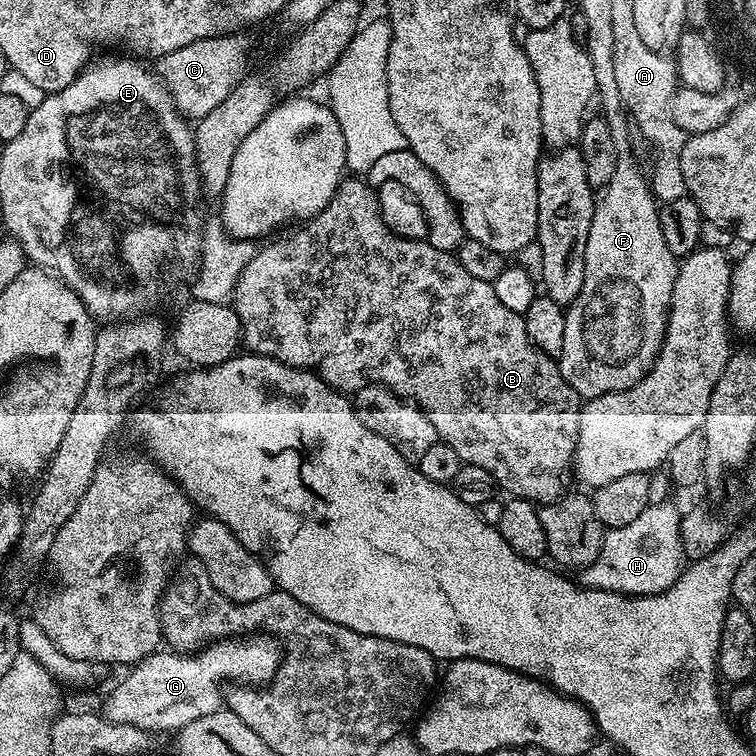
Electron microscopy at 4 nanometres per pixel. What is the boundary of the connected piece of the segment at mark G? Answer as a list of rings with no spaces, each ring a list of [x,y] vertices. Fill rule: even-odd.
[[[240,638],[235,642],[217,642],[215,644],[208,645],[207,648],[197,651],[195,654],[185,654],[175,650],[157,650],[152,655],[141,660],[139,664],[135,665],[131,669],[132,672],[108,697],[104,700],[104,709],[102,709],[102,715],[105,720],[109,720],[112,724],[125,724],[126,726],[134,726],[140,728],[142,731],[149,734],[155,734],[155,732],[169,732],[169,734],[175,734],[179,732],[182,726],[186,726],[190,722],[194,722],[194,718],[206,718],[206,714],[214,714],[215,712],[221,711],[222,708],[222,692],[220,696],[220,687],[223,686],[224,680],[236,680],[237,685],[240,686],[264,686],[269,682],[275,681],[276,673],[280,671],[280,661],[282,659],[281,653],[278,651],[277,645],[273,643],[271,639],[268,640],[256,640],[260,638]]]

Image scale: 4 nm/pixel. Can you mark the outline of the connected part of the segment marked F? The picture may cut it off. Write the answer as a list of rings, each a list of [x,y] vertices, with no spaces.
[[[621,159],[616,165],[614,174],[610,178],[607,188],[603,189],[602,195],[596,200],[596,209],[592,215],[590,222],[590,234],[586,238],[586,246],[584,247],[584,281],[582,282],[582,290],[567,305],[564,321],[566,322],[566,334],[562,338],[562,350],[558,357],[560,365],[560,373],[564,381],[568,383],[569,388],[575,390],[576,395],[581,398],[591,398],[601,396],[607,392],[617,392],[618,390],[626,390],[630,386],[634,386],[638,381],[646,375],[652,368],[652,364],[660,354],[660,347],[664,341],[664,331],[668,325],[668,307],[672,304],[672,291],[674,290],[674,282],[676,281],[676,269],[678,267],[677,257],[670,254],[670,246],[666,246],[666,242],[662,239],[662,228],[660,226],[660,208],[657,201],[653,197],[651,187],[646,180],[640,177],[640,172],[636,168],[632,168],[632,164],[628,160]]]

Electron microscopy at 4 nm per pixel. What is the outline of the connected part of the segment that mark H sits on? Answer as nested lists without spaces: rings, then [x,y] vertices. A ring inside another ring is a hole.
[[[649,503],[648,508],[642,510],[638,518],[634,518],[634,522],[605,531],[598,558],[579,573],[579,583],[583,587],[600,588],[603,592],[623,592],[625,596],[655,596],[663,594],[680,577],[686,564],[686,560],[683,560],[683,556],[686,556],[686,545],[680,538],[682,512],[672,504],[656,503]]]

